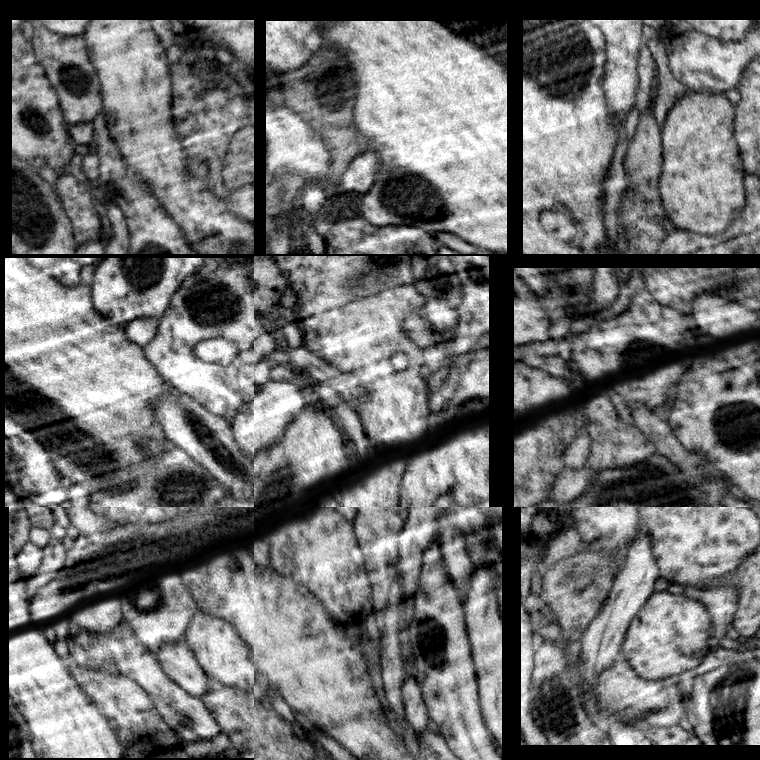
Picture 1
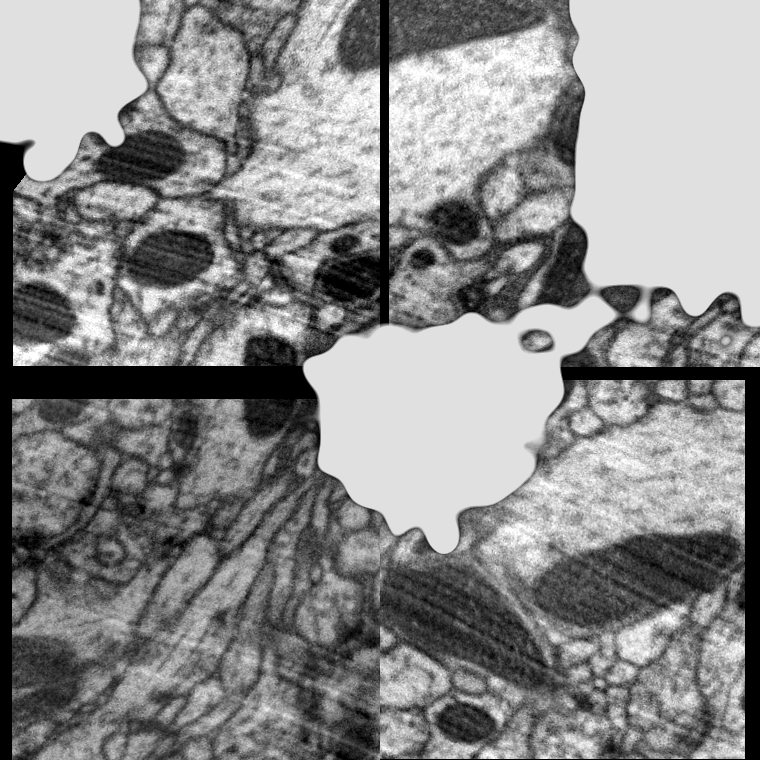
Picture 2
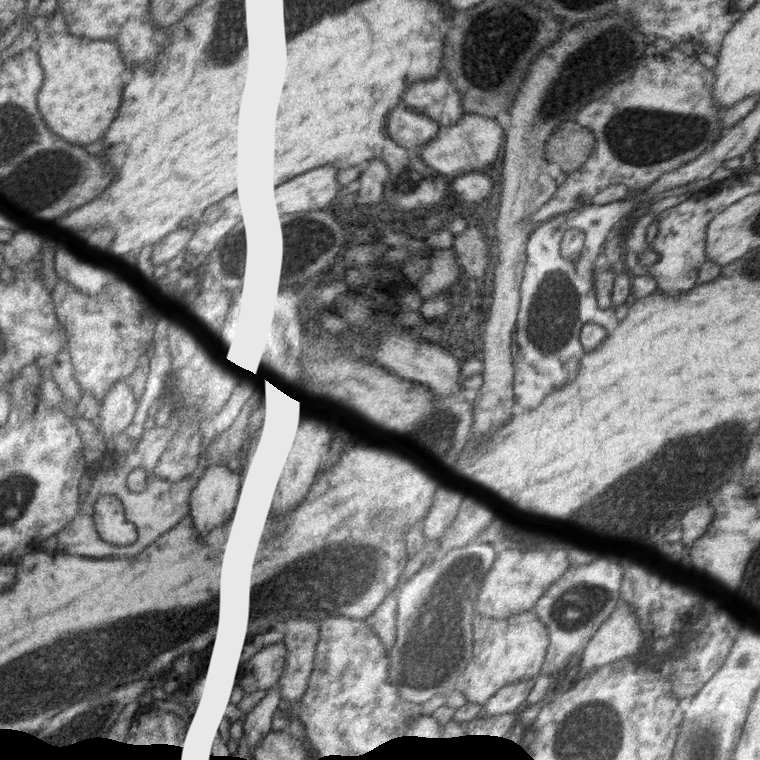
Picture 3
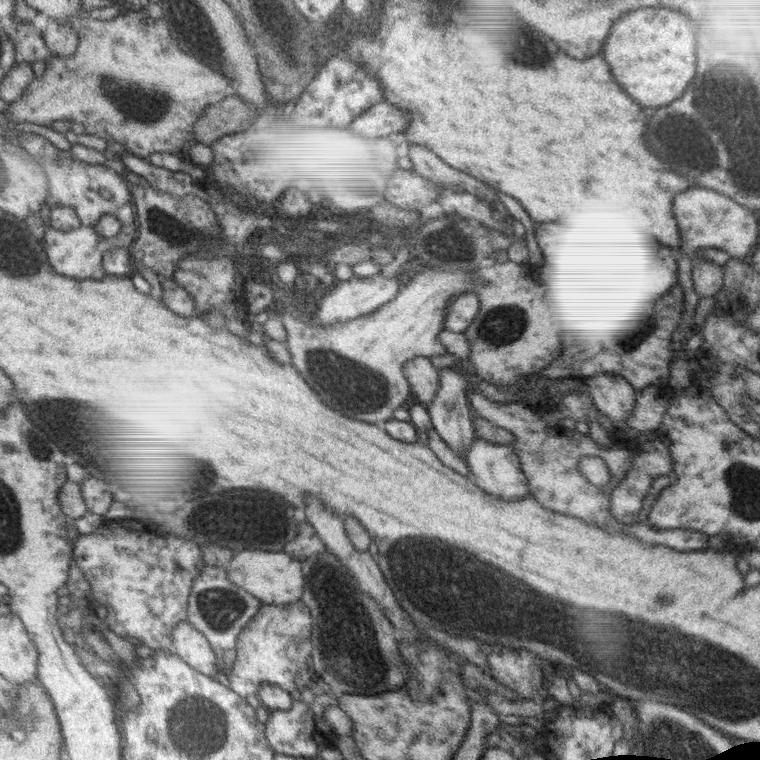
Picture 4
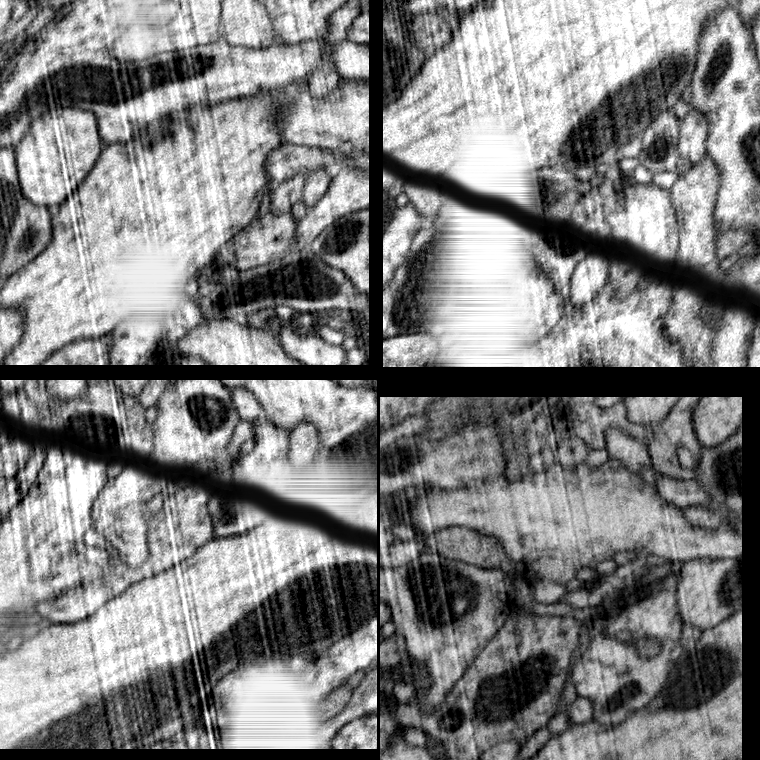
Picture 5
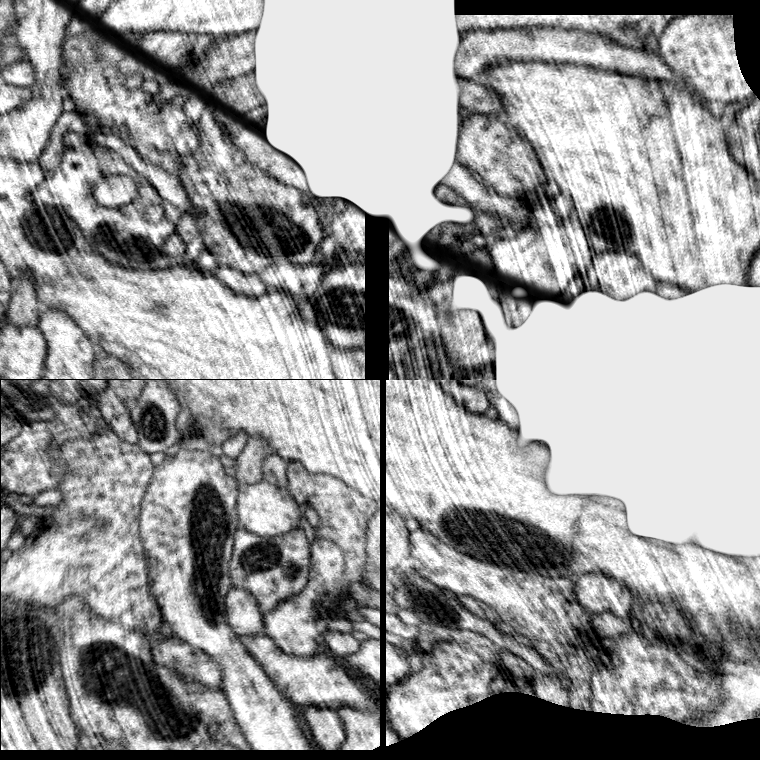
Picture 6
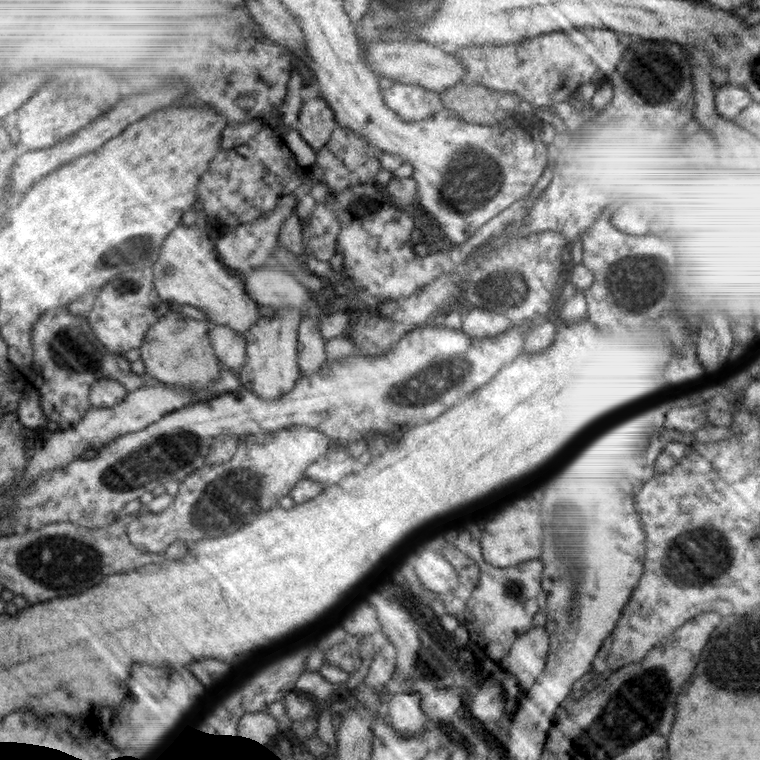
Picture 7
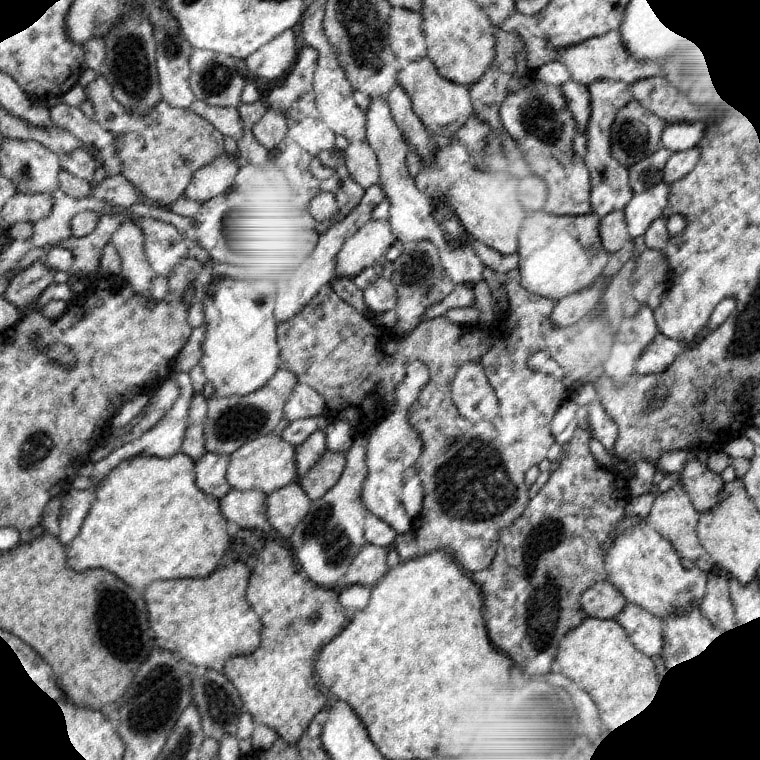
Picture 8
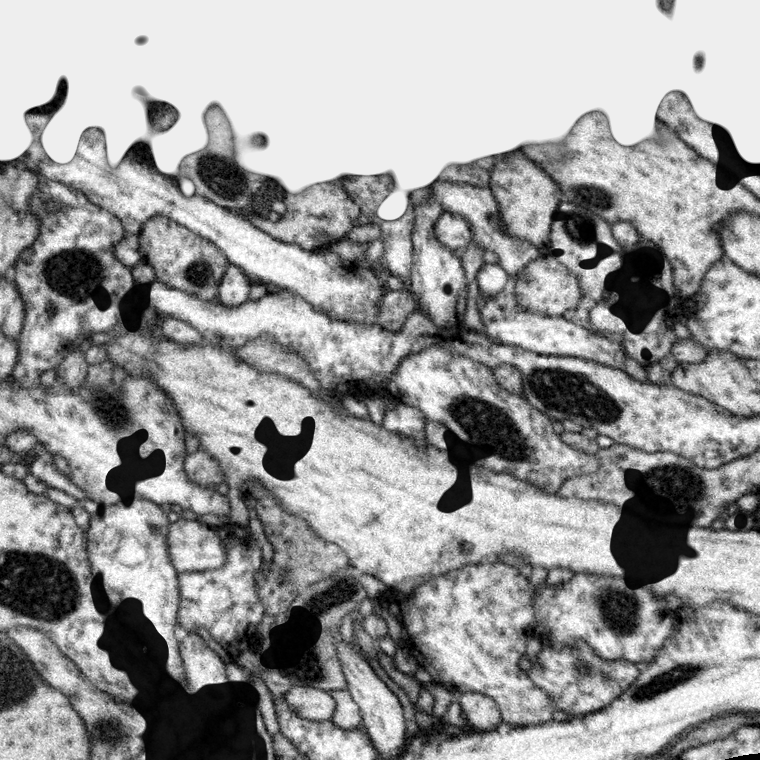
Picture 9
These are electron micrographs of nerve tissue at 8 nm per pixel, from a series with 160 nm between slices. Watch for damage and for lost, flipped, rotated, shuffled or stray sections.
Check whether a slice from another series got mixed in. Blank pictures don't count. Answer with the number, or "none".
8

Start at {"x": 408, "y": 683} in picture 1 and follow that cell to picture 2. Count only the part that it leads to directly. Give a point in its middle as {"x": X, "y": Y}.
{"x": 205, "y": 694}

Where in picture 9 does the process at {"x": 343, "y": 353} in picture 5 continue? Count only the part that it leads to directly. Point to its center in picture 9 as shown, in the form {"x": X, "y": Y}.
{"x": 453, "y": 232}

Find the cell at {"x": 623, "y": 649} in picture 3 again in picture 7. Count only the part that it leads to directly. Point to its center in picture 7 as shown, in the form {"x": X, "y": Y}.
{"x": 528, "y": 653}

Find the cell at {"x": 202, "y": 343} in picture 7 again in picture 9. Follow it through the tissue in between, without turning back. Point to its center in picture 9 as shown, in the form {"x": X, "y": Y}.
{"x": 545, "y": 287}

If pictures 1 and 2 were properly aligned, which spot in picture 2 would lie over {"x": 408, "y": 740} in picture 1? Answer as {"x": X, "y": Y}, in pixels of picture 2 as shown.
{"x": 209, "y": 722}

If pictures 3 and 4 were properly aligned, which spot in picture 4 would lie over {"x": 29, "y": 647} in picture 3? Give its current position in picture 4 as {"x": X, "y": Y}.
{"x": 711, "y": 639}

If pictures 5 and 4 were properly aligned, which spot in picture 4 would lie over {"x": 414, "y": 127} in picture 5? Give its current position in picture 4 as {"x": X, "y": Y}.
{"x": 339, "y": 436}

